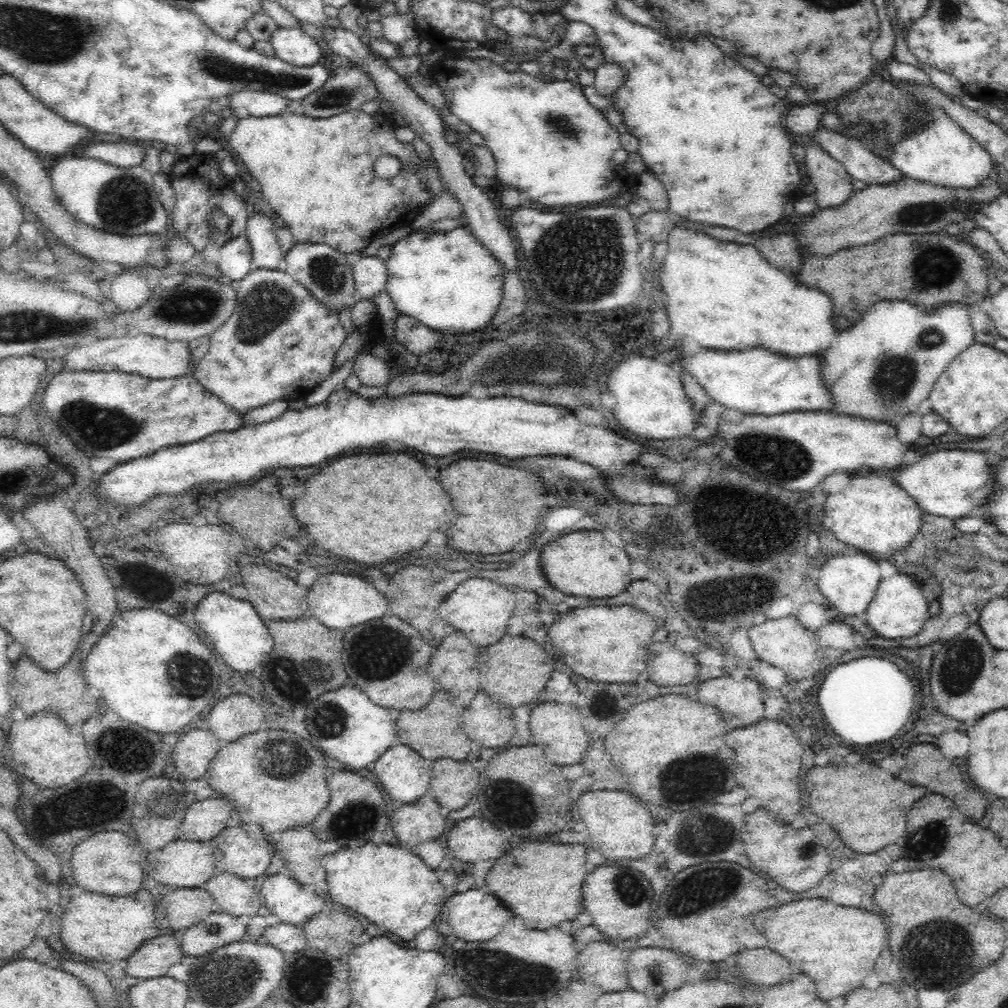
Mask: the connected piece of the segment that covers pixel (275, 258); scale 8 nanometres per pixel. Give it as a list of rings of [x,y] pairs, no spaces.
[[[260,211],[248,217],[246,234],[252,249],[252,270],[278,270],[284,260],[274,226],[274,219]]]

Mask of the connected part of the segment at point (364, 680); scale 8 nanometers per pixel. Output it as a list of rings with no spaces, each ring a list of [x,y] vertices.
[[[396,616],[372,619],[362,626],[346,630],[342,662],[350,680],[362,688],[368,698],[378,706],[392,710],[420,710],[434,696],[434,680],[428,678],[428,662],[432,656],[432,645],[428,646],[420,632]]]

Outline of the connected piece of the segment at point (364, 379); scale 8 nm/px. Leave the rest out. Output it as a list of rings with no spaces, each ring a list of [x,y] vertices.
[[[360,352],[353,362],[353,375],[360,379],[362,386],[382,387],[390,382],[389,361],[381,355]]]

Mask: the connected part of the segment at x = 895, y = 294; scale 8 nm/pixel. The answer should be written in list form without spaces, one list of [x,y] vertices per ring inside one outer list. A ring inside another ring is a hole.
[[[895,233],[878,239],[874,244],[854,246],[848,250],[844,248],[824,258],[803,254],[802,261],[799,281],[824,290],[832,298],[834,324],[842,314],[864,314],[880,300],[908,300],[924,308],[940,306],[942,302],[960,302],[969,308],[987,296],[986,278],[990,261],[971,241],[965,242],[956,236],[943,238],[938,233]],[[842,286],[848,288],[848,294],[842,292]]]

